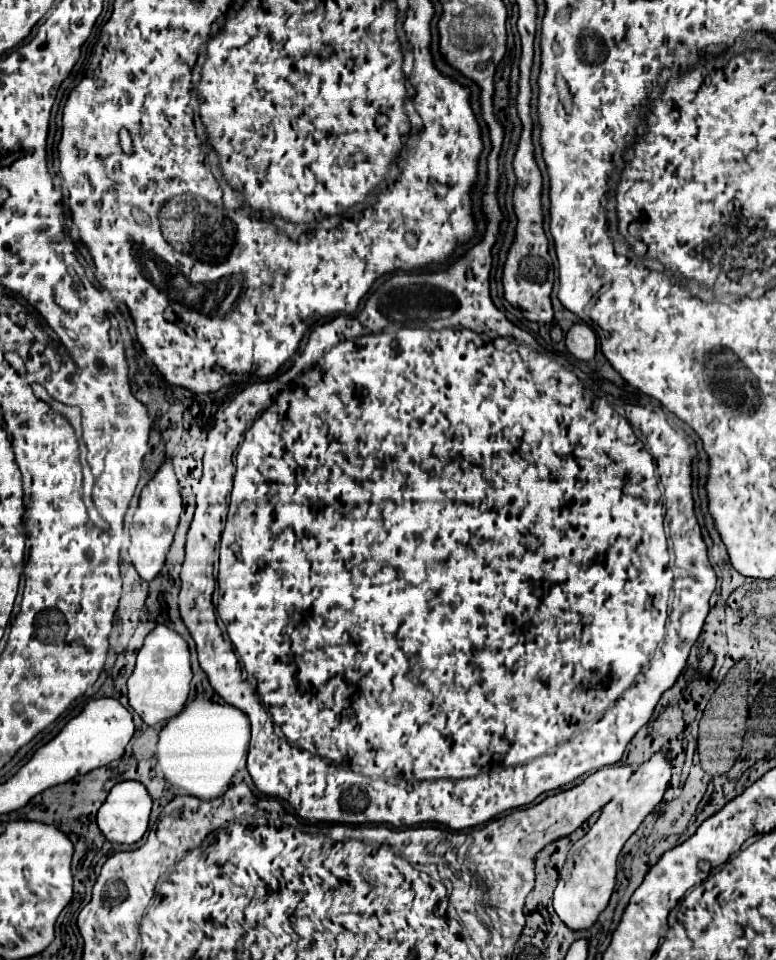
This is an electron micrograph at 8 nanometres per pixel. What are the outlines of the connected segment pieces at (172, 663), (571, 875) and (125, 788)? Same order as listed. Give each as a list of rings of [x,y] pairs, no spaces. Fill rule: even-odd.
[[[156,624],[156,628],[146,636],[132,676],[128,678],[128,700],[134,712],[148,724],[154,726],[166,718],[176,716],[190,690],[192,670],[190,670],[190,650],[186,640],[164,624]]]
[[[660,748],[630,776],[626,788],[622,788],[618,796],[614,796],[614,800],[610,800],[602,808],[598,820],[592,824],[586,836],[574,842],[574,846],[568,852],[566,868],[562,870],[558,886],[554,890],[554,910],[568,928],[572,930],[590,928],[598,920],[598,914],[608,906],[608,900],[616,884],[618,854],[624,842],[644,822],[644,818],[662,802],[662,796],[670,784],[670,776],[672,776],[670,750]]]
[[[124,780],[124,782],[118,782],[112,786],[106,802],[100,806],[98,826],[100,826],[102,834],[106,836],[106,840],[120,842],[120,844],[134,844],[144,836],[144,832],[148,828],[150,810],[152,810],[152,798],[150,798],[146,786],[138,780]]]

